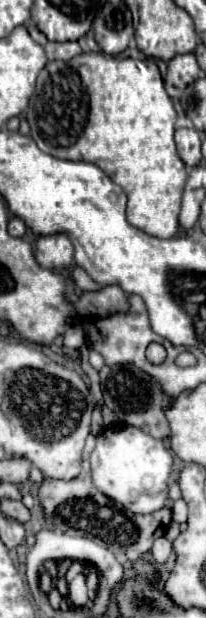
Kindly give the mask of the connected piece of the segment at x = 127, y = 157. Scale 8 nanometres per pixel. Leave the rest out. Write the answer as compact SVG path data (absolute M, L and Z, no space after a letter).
M101 52L79 54L67 62L53 60L37 78L37 88L29 100L25 118L31 126L31 138L43 152L61 160L93 162L125 190L127 220L131 226L157 238L173 238L179 234L179 206L187 180L187 168L173 140L177 114L165 92L159 68L151 64L143 74L137 66L143 66L143 60L113 58Z

